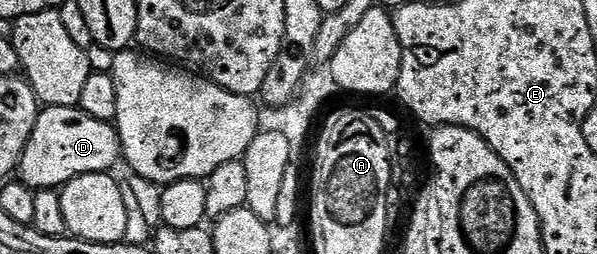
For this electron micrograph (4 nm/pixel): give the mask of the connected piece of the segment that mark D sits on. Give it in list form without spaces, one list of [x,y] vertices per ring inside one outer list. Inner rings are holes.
[[[47,106],[33,126],[33,134],[19,159],[17,176],[32,190],[59,190],[81,174],[110,173],[122,154],[119,129],[114,123],[93,118],[93,114],[85,114],[78,106]]]

